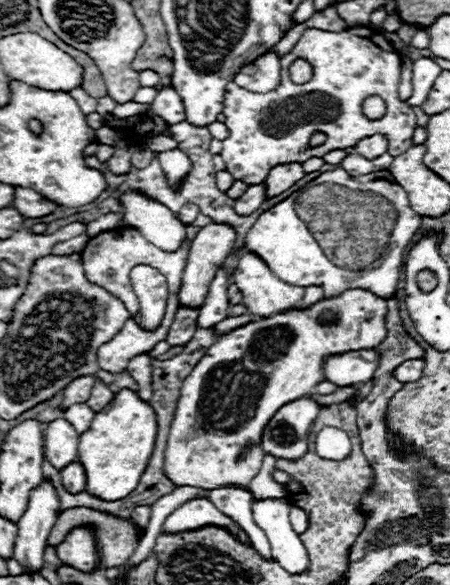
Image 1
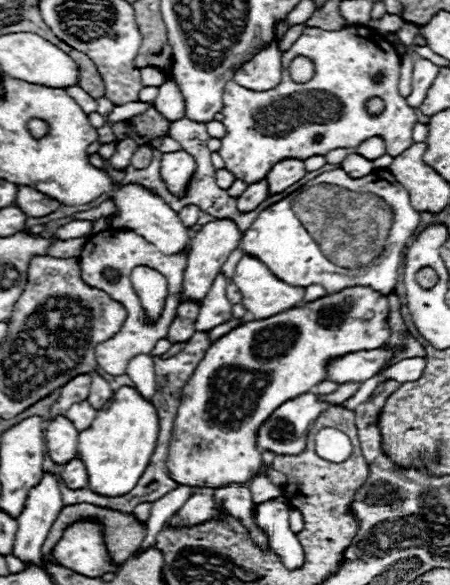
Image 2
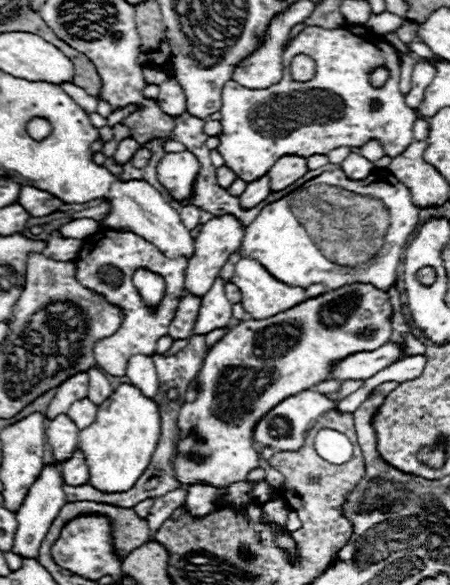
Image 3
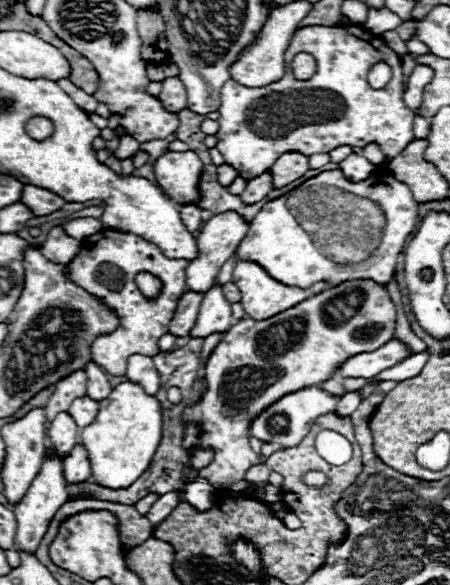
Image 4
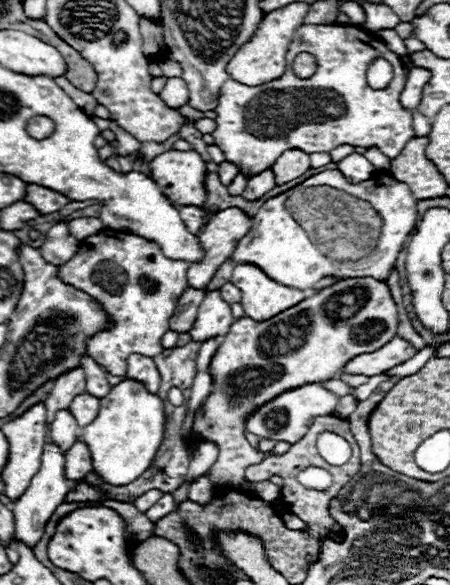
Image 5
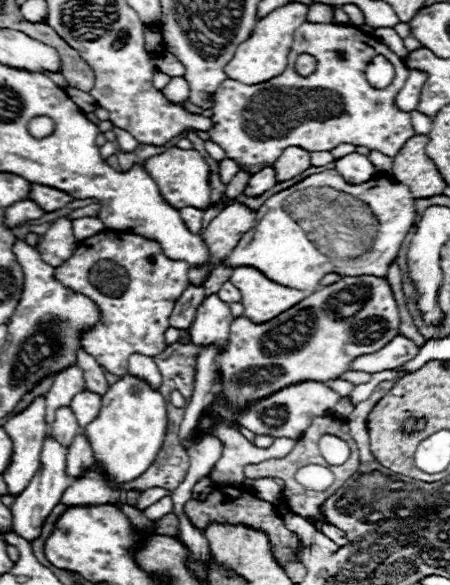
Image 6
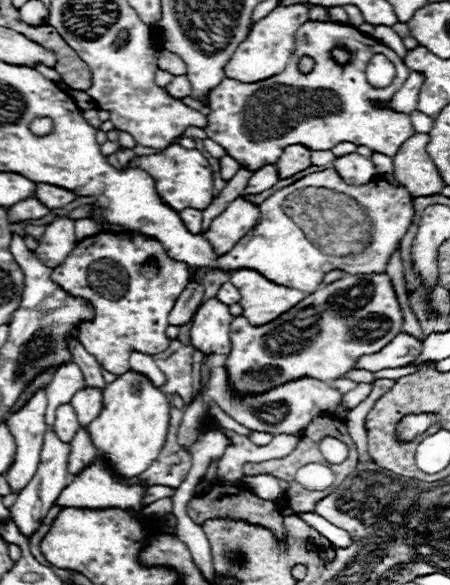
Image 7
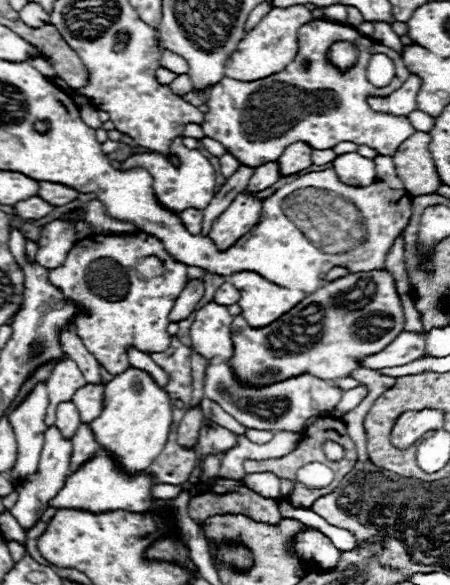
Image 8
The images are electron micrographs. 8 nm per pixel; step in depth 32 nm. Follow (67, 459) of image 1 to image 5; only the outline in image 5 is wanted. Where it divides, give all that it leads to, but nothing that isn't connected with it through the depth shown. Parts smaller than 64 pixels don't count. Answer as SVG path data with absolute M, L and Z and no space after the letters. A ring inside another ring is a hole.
M70 410L56 412L56 420L48 426L48 436L50 440L56 440L56 444L60 444L60 448L64 450L68 450L76 442L76 438L80 436L80 426L76 424L76 418Z

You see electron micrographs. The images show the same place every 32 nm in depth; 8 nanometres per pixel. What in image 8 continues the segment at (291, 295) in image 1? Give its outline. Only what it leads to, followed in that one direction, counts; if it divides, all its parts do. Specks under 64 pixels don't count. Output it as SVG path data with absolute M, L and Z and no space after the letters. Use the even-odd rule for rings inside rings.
M238 272L230 278L230 284L240 288L238 306L242 308L244 320L252 328L264 328L272 324L306 296L296 288L276 286L256 272Z

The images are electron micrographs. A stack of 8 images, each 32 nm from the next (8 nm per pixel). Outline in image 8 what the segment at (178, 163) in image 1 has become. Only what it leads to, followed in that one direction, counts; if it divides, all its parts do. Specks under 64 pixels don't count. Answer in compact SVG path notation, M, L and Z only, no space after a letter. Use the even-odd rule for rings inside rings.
M178 136L176 140L172 140L172 152L178 154L180 158L180 166L172 166L168 162L166 156L158 154L158 152L144 152L144 154L134 154L130 158L126 158L120 166L120 170L130 170L134 166L142 166L148 168L148 172L152 172L152 188L156 194L156 200L162 208L176 212L176 216L184 210L184 208L196 208L196 210L204 210L216 190L216 170L212 168L212 164L208 162L206 156L202 156L198 150L188 150L182 144L182 136Z

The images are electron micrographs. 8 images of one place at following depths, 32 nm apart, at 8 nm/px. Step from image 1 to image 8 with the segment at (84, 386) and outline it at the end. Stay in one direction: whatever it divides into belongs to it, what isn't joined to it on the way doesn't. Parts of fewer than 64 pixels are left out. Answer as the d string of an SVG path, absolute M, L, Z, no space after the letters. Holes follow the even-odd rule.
M62 358L54 364L52 374L48 378L48 410L46 410L46 424L52 426L56 420L56 408L64 400L72 400L74 392L86 384L80 368L74 360Z

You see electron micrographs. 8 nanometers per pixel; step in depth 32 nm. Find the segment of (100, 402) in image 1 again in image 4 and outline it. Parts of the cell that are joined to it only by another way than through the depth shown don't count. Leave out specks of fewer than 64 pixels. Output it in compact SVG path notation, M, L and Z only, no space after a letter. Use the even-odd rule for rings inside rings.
M90 362L86 364L86 376L88 376L88 396L92 396L94 400L104 400L110 392L112 392L112 386L106 378L106 372L102 372L102 368L96 364L96 362Z

